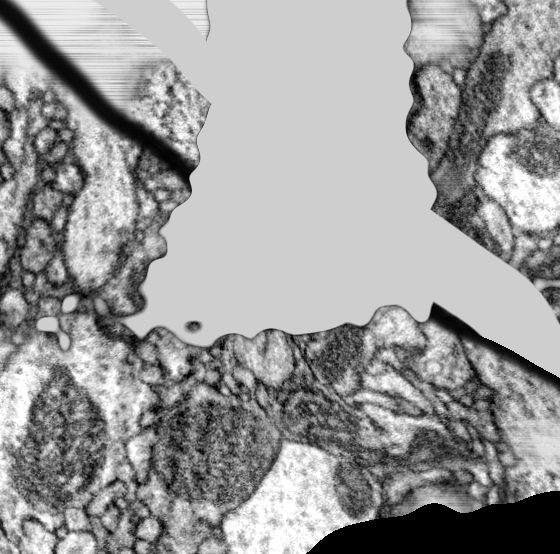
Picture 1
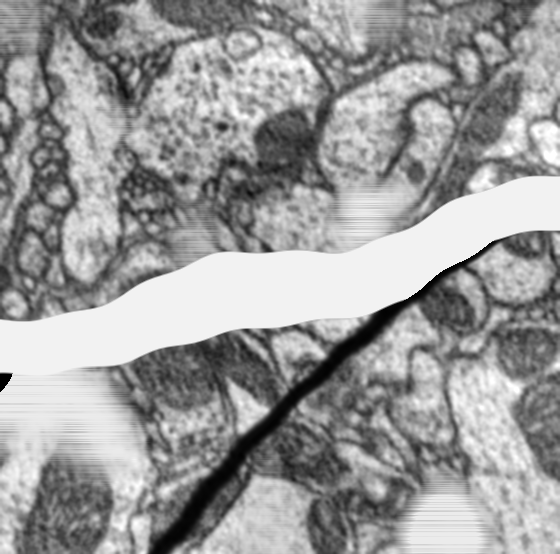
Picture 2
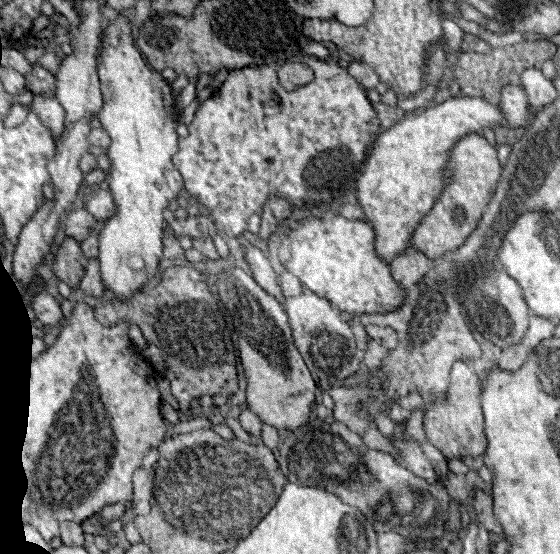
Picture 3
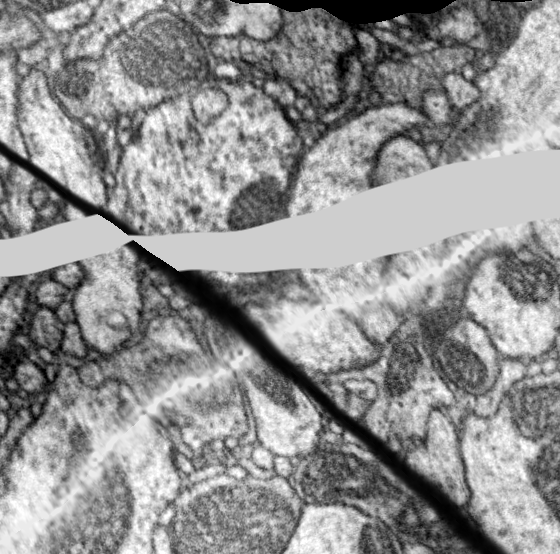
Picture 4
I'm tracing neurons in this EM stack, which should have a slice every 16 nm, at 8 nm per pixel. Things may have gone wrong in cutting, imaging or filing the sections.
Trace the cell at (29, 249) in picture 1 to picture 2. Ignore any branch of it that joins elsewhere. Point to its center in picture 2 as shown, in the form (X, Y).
(32, 256)

